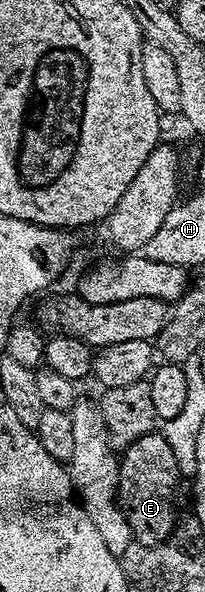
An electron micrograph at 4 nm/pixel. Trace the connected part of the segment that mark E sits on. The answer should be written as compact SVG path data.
M153 430L123 449L119 461L120 508L124 511L126 522L130 522L133 541L137 544L162 542L176 527L176 483L182 480L170 445L159 431Z

